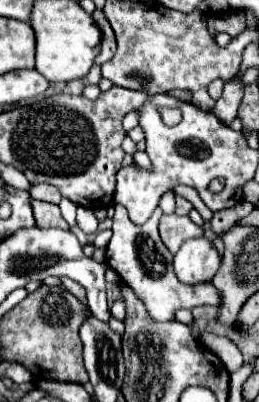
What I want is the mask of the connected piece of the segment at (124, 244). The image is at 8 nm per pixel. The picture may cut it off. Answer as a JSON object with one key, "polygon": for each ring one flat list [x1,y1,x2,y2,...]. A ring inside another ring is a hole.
{"polygon":[[116,205,114,225,112,225,112,239,106,247,106,261,108,265,120,275,120,279,134,289,134,293,144,301,148,313,156,321,170,321,174,317,174,311,180,307,192,309,198,305,220,305,220,293,218,289,208,285,184,285,178,281,172,269,172,253,166,249,158,235,158,219,162,215,162,209,156,207,154,215,144,225,134,225,128,217,128,211,124,205]]}

